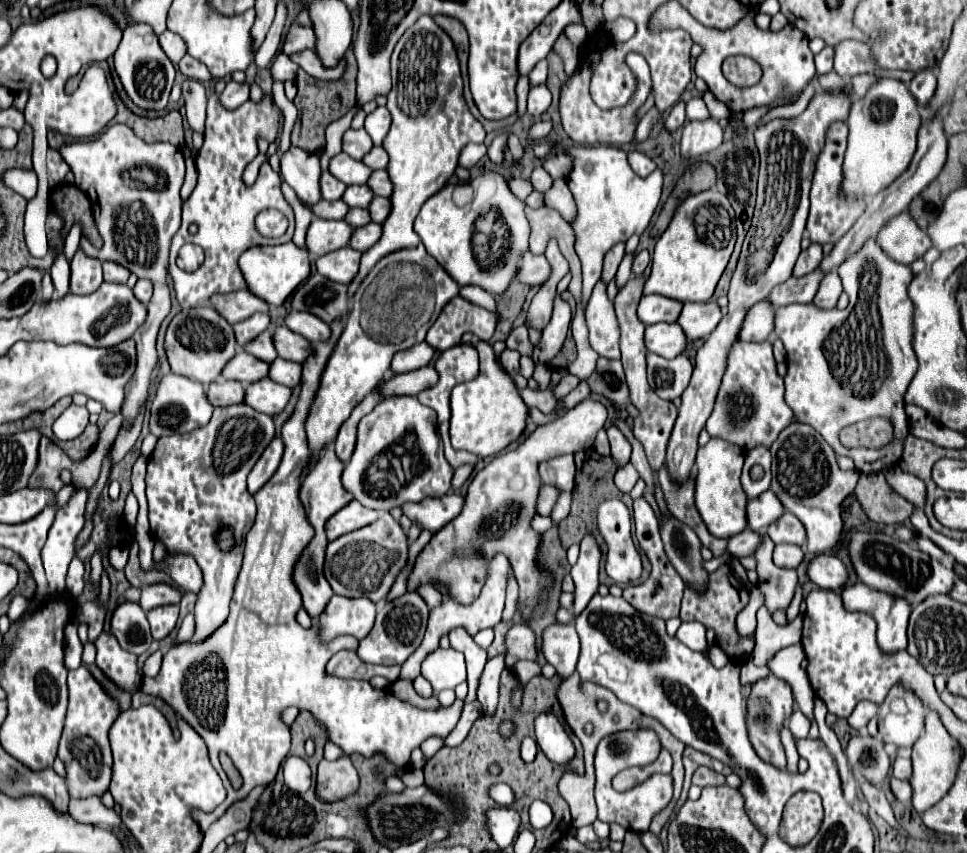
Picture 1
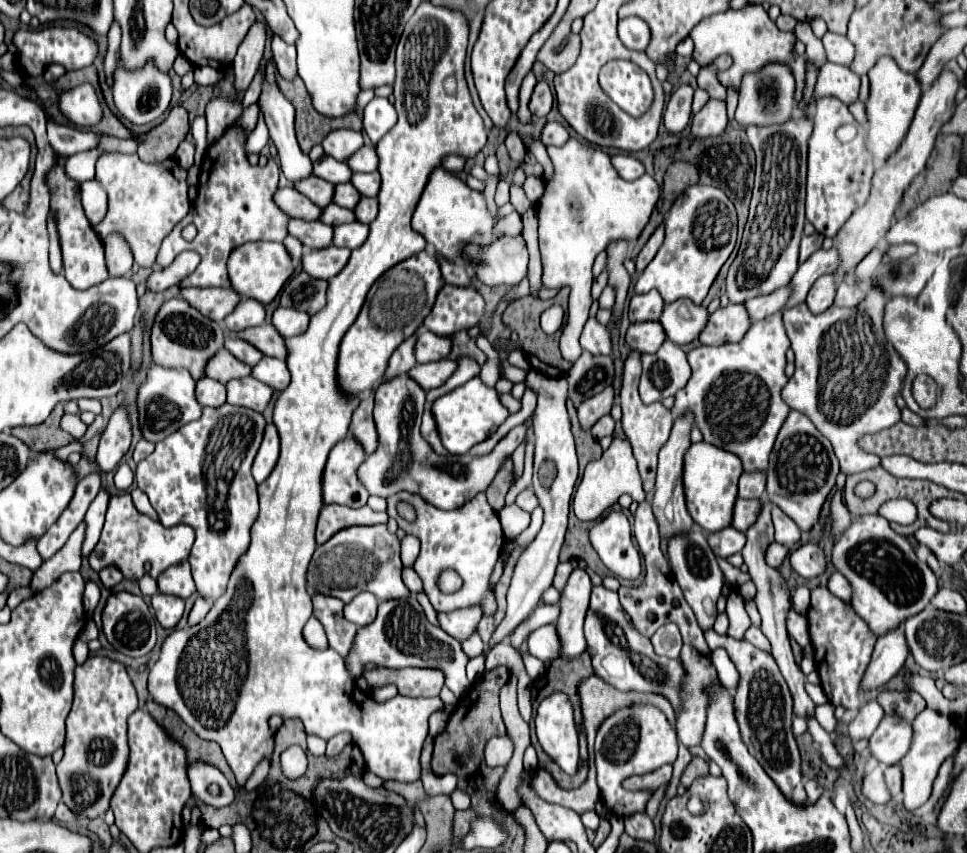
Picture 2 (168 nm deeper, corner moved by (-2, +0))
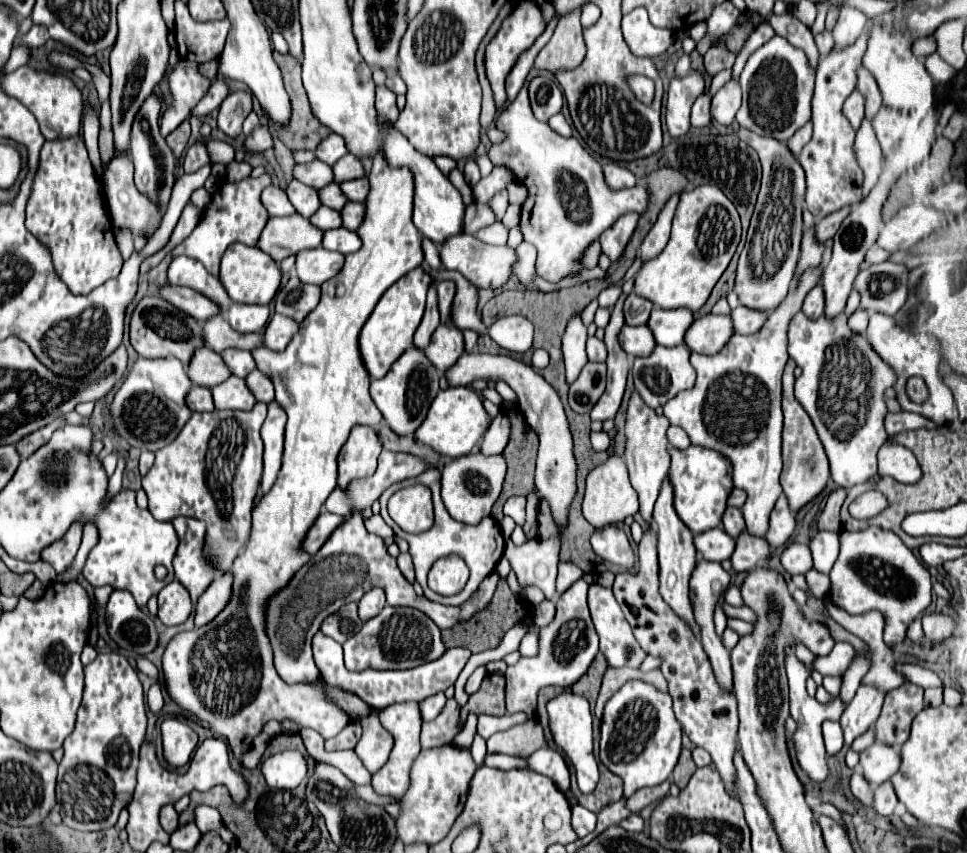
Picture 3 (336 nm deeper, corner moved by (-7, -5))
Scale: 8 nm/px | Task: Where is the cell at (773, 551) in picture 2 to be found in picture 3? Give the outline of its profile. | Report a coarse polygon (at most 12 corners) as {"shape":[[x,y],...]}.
{"shape":[[742,532],[736,540],[732,566],[754,570],[770,556],[770,544]]}

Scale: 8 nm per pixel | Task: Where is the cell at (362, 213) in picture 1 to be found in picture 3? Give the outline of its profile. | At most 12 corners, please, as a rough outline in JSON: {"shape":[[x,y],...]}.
{"shape":[[322,206],[310,222],[320,230],[342,226],[336,210]]}

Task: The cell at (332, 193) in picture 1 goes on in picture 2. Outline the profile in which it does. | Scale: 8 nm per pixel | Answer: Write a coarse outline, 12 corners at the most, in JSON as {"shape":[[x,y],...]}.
{"shape":[[305,177],[293,187],[319,207],[333,201],[333,185]]}

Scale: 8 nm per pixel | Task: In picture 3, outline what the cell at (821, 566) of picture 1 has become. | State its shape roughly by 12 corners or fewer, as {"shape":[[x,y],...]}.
{"shape":[[790,544],[782,552],[788,574],[812,570],[812,552],[806,544]]}

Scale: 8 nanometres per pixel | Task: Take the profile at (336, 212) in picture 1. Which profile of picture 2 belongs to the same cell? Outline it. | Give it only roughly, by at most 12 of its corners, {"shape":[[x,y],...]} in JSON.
{"shape":[[279,187],[273,201],[295,219],[313,221],[321,207],[293,187]]}

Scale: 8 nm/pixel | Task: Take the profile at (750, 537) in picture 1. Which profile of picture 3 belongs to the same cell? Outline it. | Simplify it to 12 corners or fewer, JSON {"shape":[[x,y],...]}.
{"shape":[[722,528],[694,536],[698,554],[722,562],[734,554],[734,538]]}

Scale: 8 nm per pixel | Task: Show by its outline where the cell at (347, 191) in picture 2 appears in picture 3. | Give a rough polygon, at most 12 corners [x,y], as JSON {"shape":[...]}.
{"shape":[[338,184],[320,190],[320,202],[328,208],[342,210],[346,196]]}

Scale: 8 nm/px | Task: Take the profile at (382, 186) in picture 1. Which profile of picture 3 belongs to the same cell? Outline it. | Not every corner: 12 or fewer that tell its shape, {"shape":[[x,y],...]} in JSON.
{"shape":[[366,178],[340,184],[352,202],[364,202],[370,184]]}

